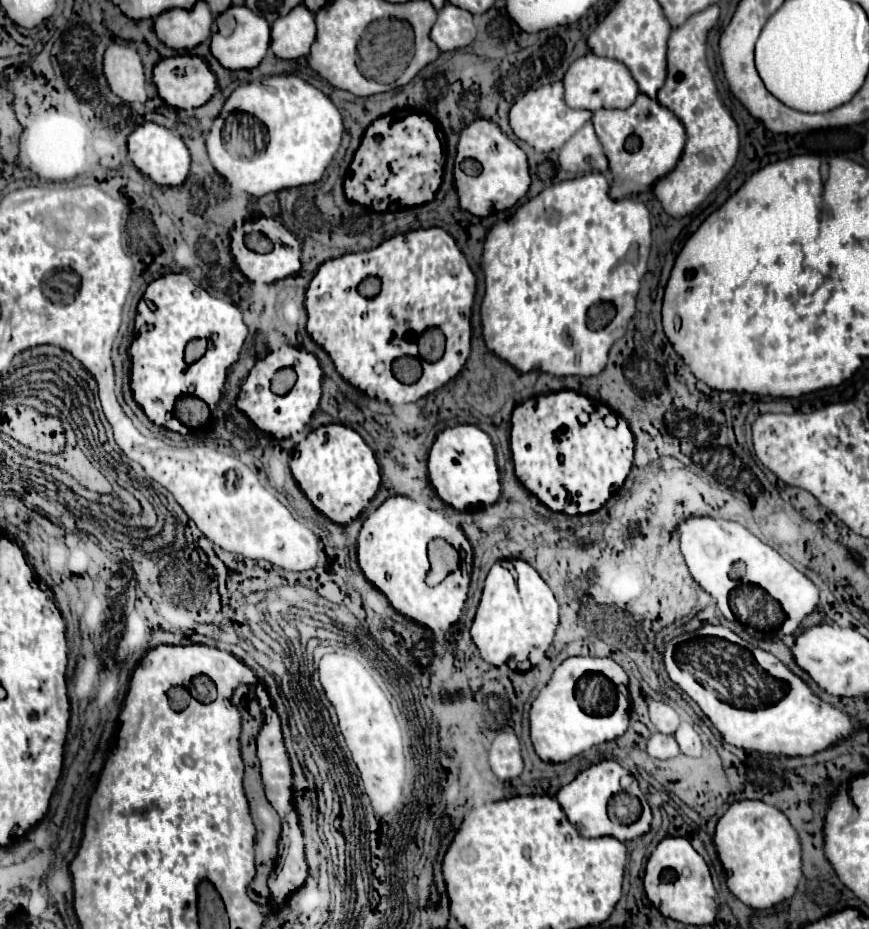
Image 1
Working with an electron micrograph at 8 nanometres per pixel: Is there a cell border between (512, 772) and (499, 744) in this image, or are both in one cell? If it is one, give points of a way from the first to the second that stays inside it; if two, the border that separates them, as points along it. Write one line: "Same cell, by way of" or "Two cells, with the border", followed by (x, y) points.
Same cell, by way of (514, 770)

